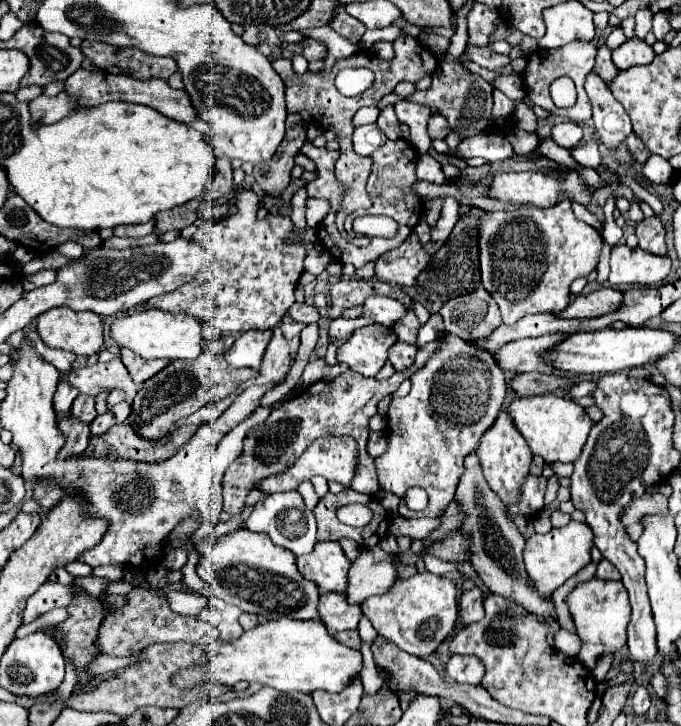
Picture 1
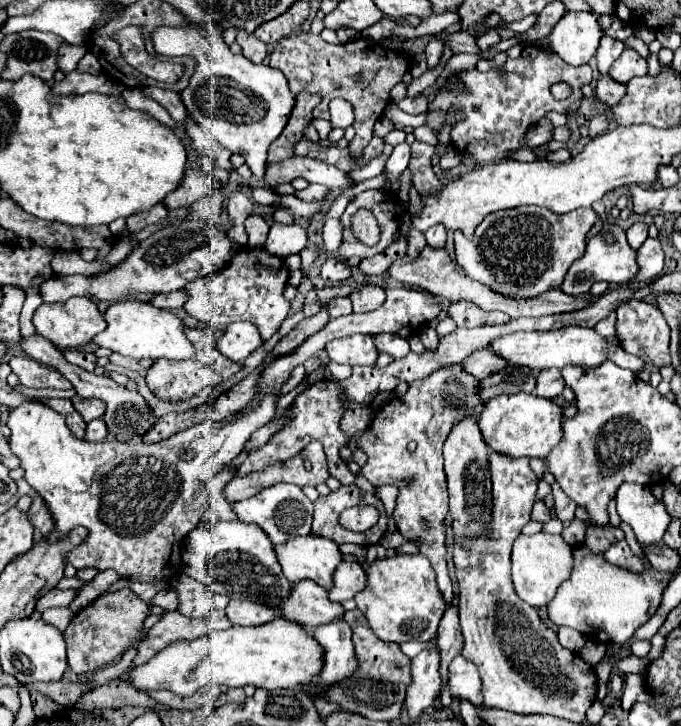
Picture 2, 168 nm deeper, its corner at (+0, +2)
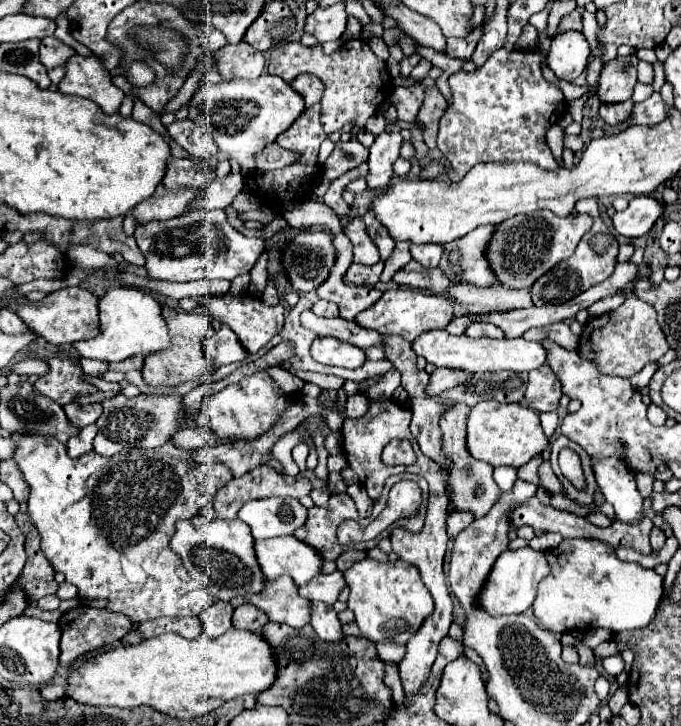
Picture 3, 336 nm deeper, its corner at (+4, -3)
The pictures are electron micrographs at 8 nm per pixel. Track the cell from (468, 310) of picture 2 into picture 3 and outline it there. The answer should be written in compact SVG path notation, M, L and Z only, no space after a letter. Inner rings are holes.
M473 323L473 325L469 325L465 335L467 337L491 337L491 339L501 339L503 337L501 329L497 329L495 325L489 325L489 323Z

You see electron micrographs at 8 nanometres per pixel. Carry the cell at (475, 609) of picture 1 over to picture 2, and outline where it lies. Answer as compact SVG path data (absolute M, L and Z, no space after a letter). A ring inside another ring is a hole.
M449 606L441 624L439 624L439 632L435 638L437 646L441 648L441 678L447 676L447 666L449 662L459 654L461 644L463 644L463 634L461 634L461 626L459 626L459 608L457 606Z

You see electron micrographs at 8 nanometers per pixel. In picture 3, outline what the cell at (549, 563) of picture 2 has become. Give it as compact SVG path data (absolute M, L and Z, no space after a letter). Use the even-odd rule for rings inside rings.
M523 547L517 551L503 551L501 557L493 563L485 585L481 587L475 605L483 609L489 615L513 615L513 613L525 613L537 595L537 585L541 579L549 575L549 563L545 561L543 551L533 551L531 547Z

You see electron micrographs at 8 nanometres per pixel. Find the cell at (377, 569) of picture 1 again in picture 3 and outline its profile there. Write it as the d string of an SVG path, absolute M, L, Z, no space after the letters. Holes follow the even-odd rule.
M335 571L329 575L315 575L307 585L299 587L299 595L309 601L323 601L333 605L343 587L345 587L343 573Z

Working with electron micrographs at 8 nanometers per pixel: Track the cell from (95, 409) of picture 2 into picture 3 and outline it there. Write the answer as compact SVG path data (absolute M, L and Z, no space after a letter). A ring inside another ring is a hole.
M69 403L63 407L69 421L75 425L75 427L85 427L85 425L91 425L99 419L99 415L103 413L103 407L101 403L89 403L89 405L79 405L79 403Z

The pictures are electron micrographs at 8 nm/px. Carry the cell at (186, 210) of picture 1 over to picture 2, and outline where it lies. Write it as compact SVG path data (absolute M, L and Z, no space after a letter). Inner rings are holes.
M193 168L187 170L183 186L177 188L177 192L171 192L163 204L167 210L177 210L177 208L189 208L191 204L199 202L203 196L211 192L211 178L205 178L197 174Z

